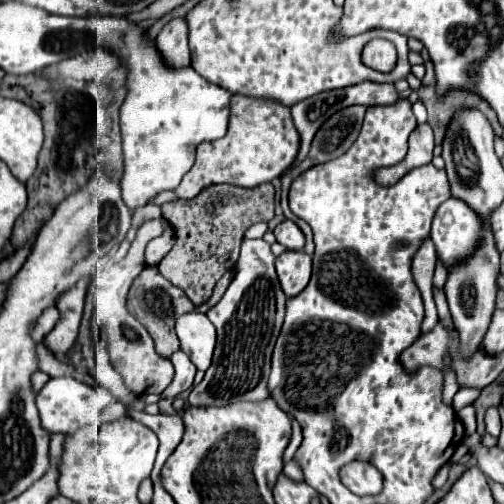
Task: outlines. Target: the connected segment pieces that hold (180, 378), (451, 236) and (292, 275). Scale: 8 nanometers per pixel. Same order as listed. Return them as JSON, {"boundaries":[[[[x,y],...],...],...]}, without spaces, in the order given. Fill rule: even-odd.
{"boundaries":[[[[175,351],[169,361],[173,363],[175,367],[175,377],[173,381],[169,383],[169,387],[161,393],[163,399],[171,399],[171,397],[177,397],[181,391],[187,391],[191,389],[193,385],[193,377],[195,377],[195,365],[191,363],[191,359],[183,353],[183,351]]],[[[447,199],[439,205],[433,219],[431,239],[445,267],[451,267],[473,251],[479,241],[479,231],[481,219],[463,201]]],[[[285,251],[275,261],[281,289],[287,297],[299,295],[311,277],[311,257],[305,251]]]]}

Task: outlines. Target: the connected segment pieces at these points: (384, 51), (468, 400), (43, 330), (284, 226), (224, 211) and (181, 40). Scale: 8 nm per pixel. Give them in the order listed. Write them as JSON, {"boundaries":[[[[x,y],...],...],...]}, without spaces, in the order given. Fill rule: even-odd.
{"boundaries":[[[[373,39],[364,47],[362,61],[368,67],[387,73],[396,65],[397,52],[391,42]]],[[[465,387],[465,389],[459,389],[457,395],[453,397],[453,409],[459,411],[459,409],[463,409],[465,405],[473,405],[473,401],[475,401],[479,395],[481,395],[481,389],[467,387]]],[[[47,307],[47,311],[43,311],[43,315],[39,315],[39,321],[35,321],[35,331],[31,331],[31,335],[35,335],[35,341],[43,341],[43,337],[53,329],[60,320],[59,311]]],[[[293,221],[279,223],[273,233],[275,233],[277,241],[281,245],[285,245],[287,249],[303,249],[303,245],[305,245],[305,235]]],[[[263,183],[253,189],[235,185],[211,185],[203,189],[195,199],[161,205],[163,217],[175,227],[175,245],[157,265],[159,273],[173,285],[181,287],[195,305],[205,303],[215,283],[225,271],[233,269],[239,257],[239,245],[243,233],[257,221],[269,221],[275,209],[275,187]]],[[[171,19],[155,39],[155,49],[167,61],[167,67],[187,67],[189,65],[189,45],[187,45],[187,23],[185,19]]]]}

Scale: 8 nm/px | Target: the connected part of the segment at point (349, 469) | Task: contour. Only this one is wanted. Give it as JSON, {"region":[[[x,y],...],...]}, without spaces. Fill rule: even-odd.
{"region":[[[351,461],[343,465],[341,481],[355,495],[377,495],[381,491],[381,473],[367,461]]]}

